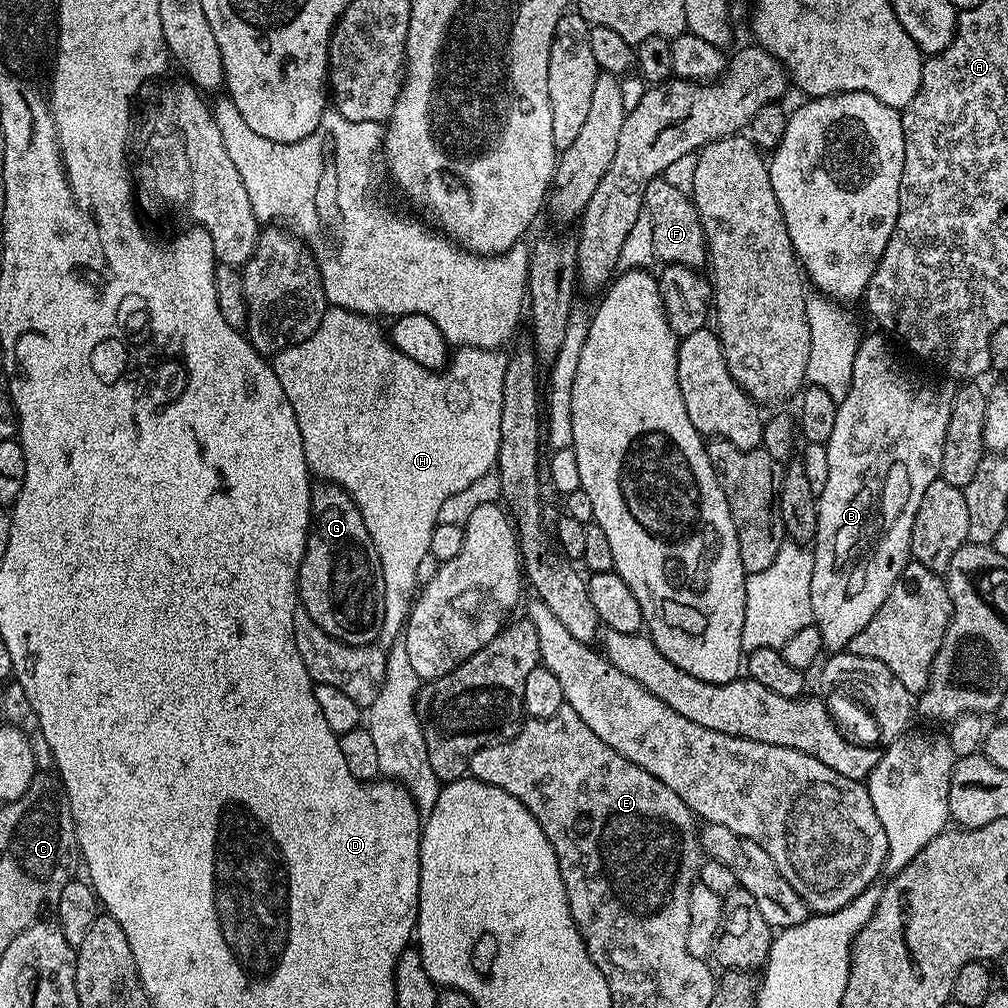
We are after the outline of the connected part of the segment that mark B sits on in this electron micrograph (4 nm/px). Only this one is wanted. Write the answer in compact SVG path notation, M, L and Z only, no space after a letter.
M879 331L876 332L870 333L865 340L863 337L857 343L856 353L854 354L852 385L846 394L846 398L837 403L838 418L834 418L834 430L830 434L827 443L830 475L826 477L826 486L818 493L816 506L818 510L818 530L816 531L814 551L812 552L814 574L810 578L810 602L812 603L814 626L822 634L825 649L828 650L847 649L848 644L854 638L854 634L858 634L858 630L862 630L866 626L866 622L870 622L870 618L874 618L878 606L882 606L882 602L886 602L894 582L898 582L902 570L909 564L912 554L910 538L912 537L914 518L918 514L922 494L926 494L926 486L930 486L930 482L934 482L939 477L940 463L942 462L942 442L946 442L946 426L950 426L952 392L949 389L935 388L932 384L923 384L918 377L911 376L904 369L903 362L896 357L895 350L888 345L889 337Z

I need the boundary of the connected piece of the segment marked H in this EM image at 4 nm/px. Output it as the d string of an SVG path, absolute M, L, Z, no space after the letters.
M329 305L325 309L323 318L321 318L314 334L276 353L272 358L271 365L278 377L278 382L281 383L282 390L285 391L286 398L290 401L290 406L294 409L295 417L298 418L303 450L311 473L319 479L339 484L340 487L346 489L351 497L354 498L354 502L362 514L366 530L370 531L371 541L374 542L374 550L378 551L383 578L383 614L381 616L378 642L382 648L387 650L399 641L407 623L418 588L416 569L422 557L429 552L428 536L436 529L438 510L442 510L442 502L446 502L446 498L450 498L464 490L466 486L470 486L470 482L474 482L488 471L495 469L498 450L500 449L502 386L504 385L504 375L508 366L508 356L500 350L492 351L490 349L460 346L451 353L448 363L443 368L439 370L423 368L418 366L418 362L406 358L406 354L402 354L399 350L392 347L391 341L387 338L385 331L383 334L378 323L380 322L377 319L365 314Z

